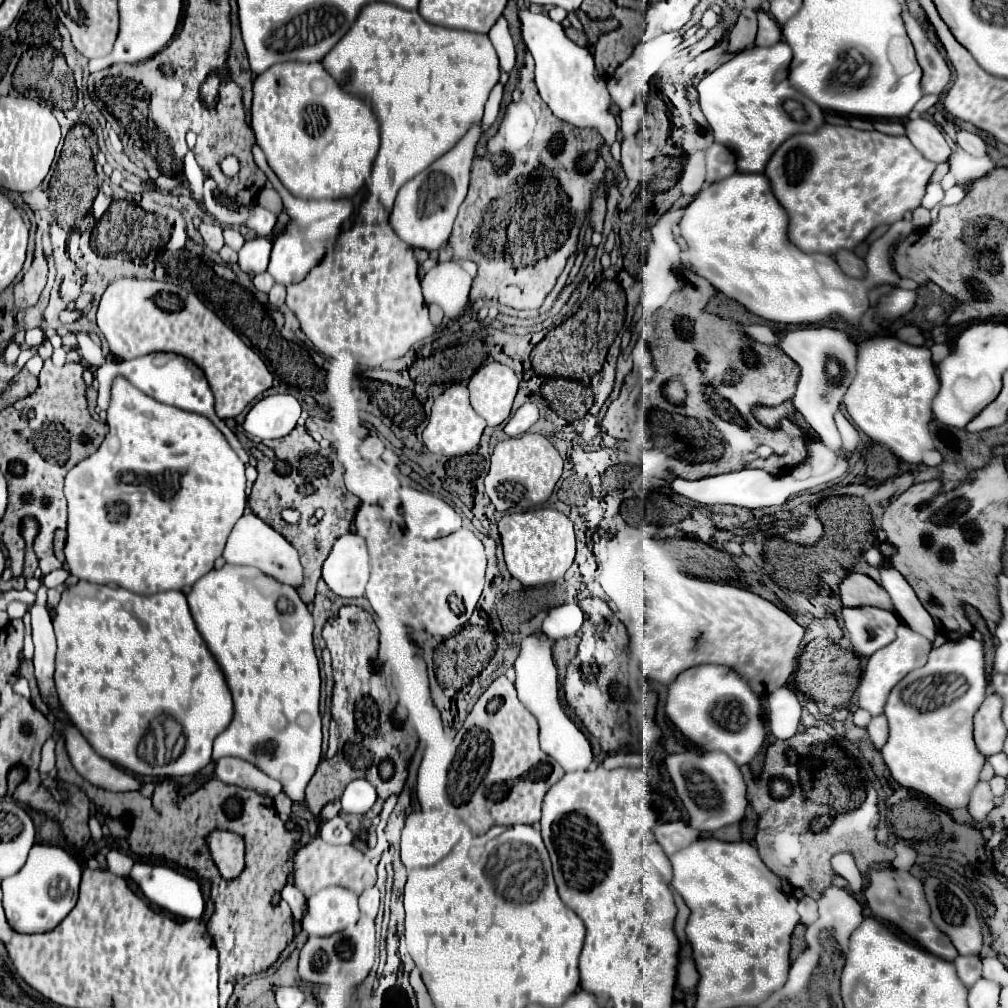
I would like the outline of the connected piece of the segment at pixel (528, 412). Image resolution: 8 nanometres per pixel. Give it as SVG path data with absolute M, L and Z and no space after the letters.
M524 403L504 425L504 433L508 437L518 437L526 433L538 421L538 407L534 403Z

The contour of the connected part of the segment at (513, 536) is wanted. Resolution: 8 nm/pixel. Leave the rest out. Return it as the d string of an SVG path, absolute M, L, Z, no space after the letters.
M542 507L524 513L504 515L498 523L498 531L502 537L508 571L524 587L540 587L546 583L554 583L568 571L568 567L574 561L576 539L574 539L572 521L556 509Z

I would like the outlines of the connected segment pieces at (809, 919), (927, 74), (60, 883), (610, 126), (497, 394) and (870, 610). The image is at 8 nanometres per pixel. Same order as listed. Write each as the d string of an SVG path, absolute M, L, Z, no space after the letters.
M804 897L800 903L798 903L798 913L800 913L800 921L804 923L804 925L810 925L810 923L814 923L814 919L818 918L817 912L817 902L814 899L810 899L810 897Z
M904 11L904 23L906 23L908 37L910 37L910 41L916 49L918 63L924 71L924 75L922 75L922 93L924 95L940 95L944 91L944 87L948 85L950 75L952 75L950 67L946 65L946 59L936 49L936 45L926 37L920 23L908 11Z
M36 843L30 849L26 865L16 875L2 881L2 903L10 927L18 933L52 931L74 909L78 901L78 885L82 879L82 871L84 865L62 847Z
M520 15L520 23L522 39L536 61L536 85L540 97L550 111L570 125L596 129L604 137L606 145L612 145L616 141L618 125L610 113L610 93L596 73L590 51L568 39L562 23L548 19L548 15Z
M484 361L470 377L468 389L474 411L484 417L490 427L498 427L510 415L518 391L518 377L504 363Z
M842 607L842 621L844 621L844 629L850 633L850 641L858 657L870 657L876 649L882 649L886 647L886 643L894 641L896 637L894 631L900 623L896 613L880 607L850 607L850 609Z

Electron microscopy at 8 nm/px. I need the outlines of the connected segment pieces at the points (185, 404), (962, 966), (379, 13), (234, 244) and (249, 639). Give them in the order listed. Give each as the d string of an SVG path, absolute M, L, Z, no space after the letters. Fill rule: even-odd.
M150 353L150 355L138 357L138 359L130 359L130 361L106 361L96 371L96 377L98 377L98 407L100 409L108 407L110 385L112 385L112 379L116 375L126 377L134 387L138 387L140 391L144 391L146 395L150 395L150 397L154 397L162 403L168 403L168 405L180 407L184 411L192 411L192 413L200 413L200 415L208 417L224 433L228 443L236 451L242 451L240 441L234 435L234 431L230 431L228 425L214 411L214 395L212 395L212 389L210 389L206 377L204 377L204 371L200 367L196 367L190 359L186 359L178 353Z
M958 953L958 956L954 959L954 967L956 967L960 981L966 987L974 985L974 981L978 981L980 975L982 975L982 963L980 963L978 955L960 955Z
M390 3L366 5L346 37L324 57L328 73L350 93L368 99L380 121L380 151L368 181L370 191L378 191L382 207L390 213L398 189L418 175L434 159L450 151L466 129L482 119L490 89L500 77L498 55L486 35L446 29L426 23L418 11L406 11Z
M226 227L226 229L224 229L224 241L226 241L226 245L232 247L234 251L240 251L242 245L244 245L244 237L242 237L236 229L232 229L232 227Z
M224 565L220 569L212 569L204 577L200 577L192 585L192 591L188 593L188 605L190 605L190 613L196 621L196 627L198 627L200 635L204 637L206 645L210 647L212 655L220 663L220 667L226 675L226 683L234 697L234 719L214 739L212 759L214 761L218 761L222 757L244 759L244 761L256 765L268 777L286 781L286 783L282 783L284 793L294 791L296 779L300 785L306 785L312 779L312 775L316 773L316 767L320 763L320 747L322 747L320 711L318 711L320 671L318 671L318 659L314 655L314 645L312 645L314 619L312 619L308 607L300 601L298 593L292 587L274 581L272 577L264 575L258 569L234 567L234 565ZM282 597L292 607L284 607L284 611L278 611L278 599L282 599Z

